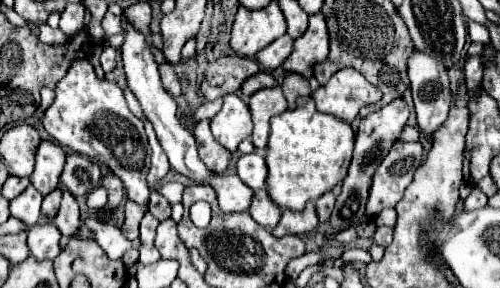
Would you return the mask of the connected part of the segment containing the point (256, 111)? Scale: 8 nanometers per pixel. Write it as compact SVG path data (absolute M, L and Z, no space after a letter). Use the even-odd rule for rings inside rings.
M280 86L258 90L250 96L250 112L254 120L254 132L252 142L256 148L264 148L268 144L268 132L270 132L270 118L284 112L288 108L288 102L282 94Z

